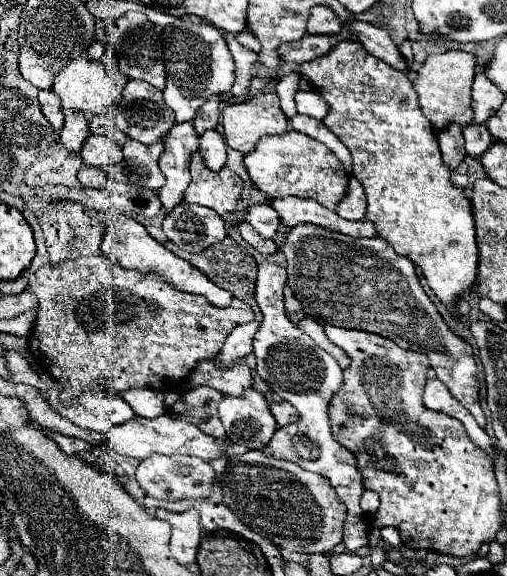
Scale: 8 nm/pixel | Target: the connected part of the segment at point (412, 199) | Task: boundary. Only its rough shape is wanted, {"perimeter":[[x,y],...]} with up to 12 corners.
{"perimeter":[[352,40],[300,72],[366,218],[440,302],[476,228],[410,78]]}

